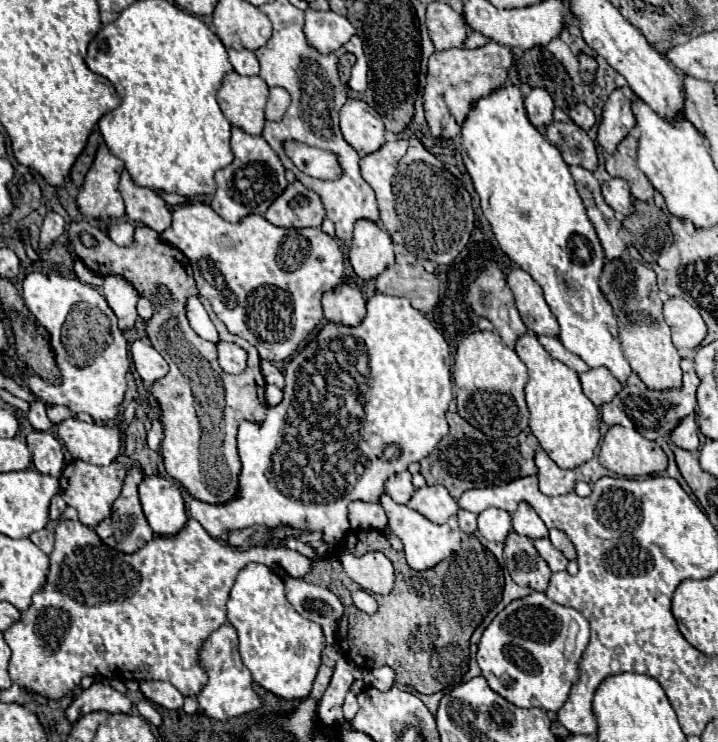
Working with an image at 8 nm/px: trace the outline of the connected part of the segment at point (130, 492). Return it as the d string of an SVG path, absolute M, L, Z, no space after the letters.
M132 467L128 471L120 497L112 507L114 513L94 529L104 545L118 549L120 553L136 553L154 537L140 507L138 499L140 481L142 475L138 467Z

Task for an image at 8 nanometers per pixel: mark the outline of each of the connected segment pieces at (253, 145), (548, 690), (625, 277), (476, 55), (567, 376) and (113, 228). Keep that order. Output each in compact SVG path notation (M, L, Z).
M232 127L232 153L234 153L234 161L228 167L216 171L218 189L210 205L222 219L230 223L240 223L246 215L252 213L264 215L264 211L288 187L288 181L284 177L286 169L280 157L272 151L272 147L266 143L262 135L250 135L238 127Z
M534 591L526 599L512 601L494 617L482 633L476 661L490 689L506 701L556 713L580 679L580 659L588 641L590 625L576 609L562 607Z
M606 259L600 275L600 291L614 309L614 315L618 319L618 337L622 353L628 359L632 371L650 389L680 387L680 355L670 341L670 327L662 317L662 301L658 299L658 283L654 269L646 267L636 259Z
M488 41L480 49L448 49L438 51L428 59L428 75L424 85L424 113L434 139L454 139L460 133L464 117L470 111L474 99L486 97L496 83L508 81L508 69L512 61L510 47Z
M526 333L516 341L516 353L528 367L530 381L526 385L526 403L530 411L530 431L550 459L564 469L574 469L592 459L600 441L600 415L596 405L582 393L578 373L564 363L552 359L538 343L534 333Z
M120 219L118 223L108 223L108 237L122 247L130 247L134 243L134 225L126 219Z

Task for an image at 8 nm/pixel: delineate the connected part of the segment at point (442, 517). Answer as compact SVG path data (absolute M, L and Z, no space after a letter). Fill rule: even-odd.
M432 485L416 489L412 499L408 501L408 507L422 513L432 523L444 523L452 515L458 513L458 503L452 495L448 495L444 485Z

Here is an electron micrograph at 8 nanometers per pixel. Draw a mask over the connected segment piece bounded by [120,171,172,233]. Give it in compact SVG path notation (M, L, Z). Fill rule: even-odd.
M128 171L120 175L120 193L124 197L126 217L130 221L142 223L154 229L156 233L162 233L164 229L170 227L172 215L166 201L156 191L132 183Z

